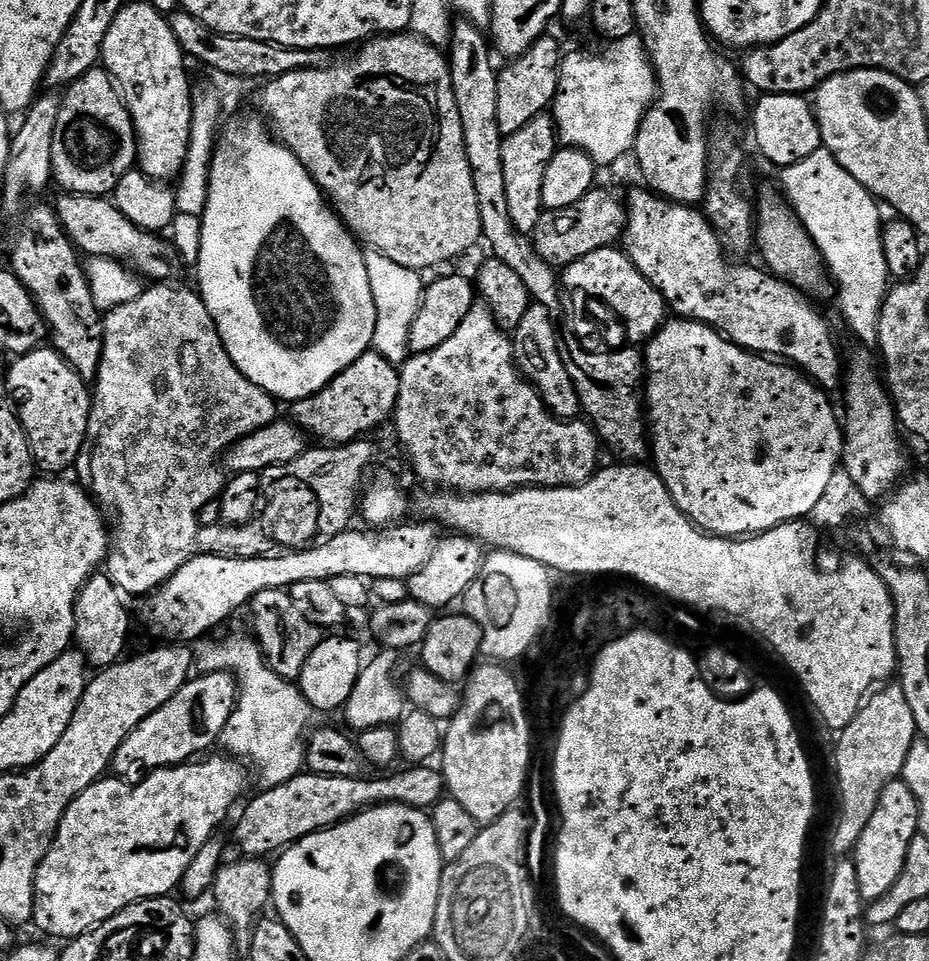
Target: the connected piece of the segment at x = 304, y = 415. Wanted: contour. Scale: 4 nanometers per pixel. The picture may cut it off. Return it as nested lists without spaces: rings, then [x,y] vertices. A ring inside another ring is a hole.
[[[369,350],[358,358],[342,374],[335,376],[318,394],[302,398],[291,405],[291,423],[309,437],[317,436],[324,446],[343,446],[353,443],[365,434],[380,428],[393,419],[398,394],[400,373],[397,365],[391,364],[382,354]]]

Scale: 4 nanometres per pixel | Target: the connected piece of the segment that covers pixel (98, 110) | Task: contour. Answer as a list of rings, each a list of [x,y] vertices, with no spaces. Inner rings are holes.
[[[97,66],[92,68],[86,74],[82,74],[76,80],[71,81],[67,85],[68,93],[63,93],[60,109],[58,110],[58,122],[54,126],[54,154],[52,155],[52,175],[55,183],[61,184],[61,189],[64,192],[77,192],[78,194],[86,194],[87,196],[103,196],[107,197],[109,194],[115,193],[118,182],[125,179],[129,175],[128,172],[132,168],[132,163],[135,165],[138,160],[138,139],[136,136],[136,127],[132,124],[130,114],[126,110],[124,100],[120,97],[120,89],[116,87],[115,80],[104,71],[103,67]]]

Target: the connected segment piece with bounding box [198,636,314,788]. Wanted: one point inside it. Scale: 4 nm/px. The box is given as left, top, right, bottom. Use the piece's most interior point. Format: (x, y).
(269, 726)

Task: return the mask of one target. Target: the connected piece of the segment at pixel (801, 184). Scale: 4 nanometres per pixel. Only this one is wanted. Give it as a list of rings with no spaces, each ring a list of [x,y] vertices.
[[[821,146],[814,154],[802,158],[802,162],[792,164],[779,173],[783,195],[796,212],[796,217],[803,222],[810,238],[824,256],[824,263],[834,281],[834,288],[840,291],[840,312],[848,323],[848,328],[865,344],[875,349],[880,342],[880,307],[888,297],[890,277],[886,266],[886,254],[882,250],[883,231],[876,228],[877,201],[866,198],[864,188],[847,170],[835,163],[827,148]]]

